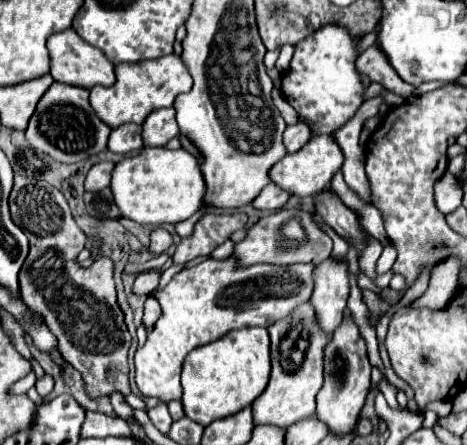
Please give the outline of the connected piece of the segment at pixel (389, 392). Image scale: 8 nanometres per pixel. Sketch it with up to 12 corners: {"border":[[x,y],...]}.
{"border":[[380,381],[378,389],[384,393],[392,409],[400,409],[396,403],[396,387],[388,381]]}

